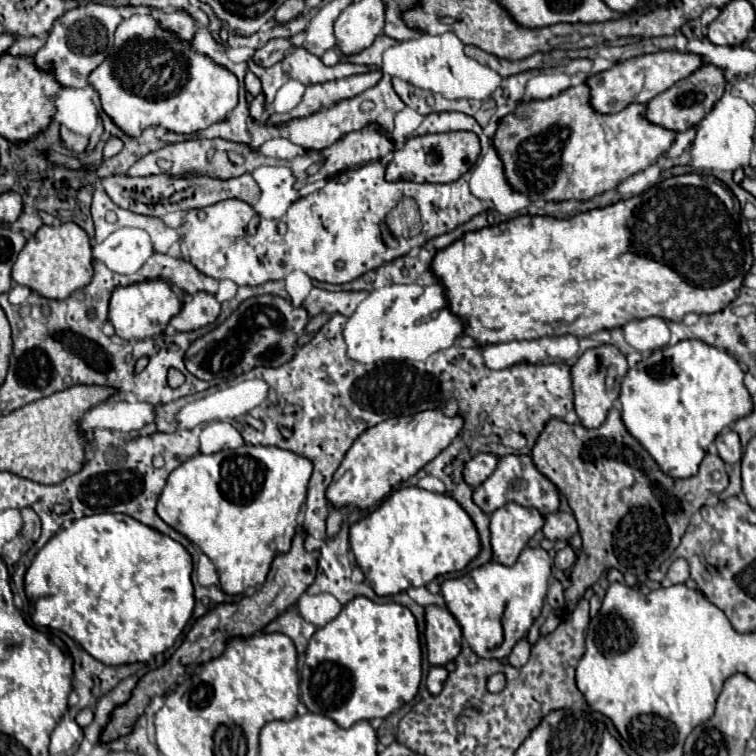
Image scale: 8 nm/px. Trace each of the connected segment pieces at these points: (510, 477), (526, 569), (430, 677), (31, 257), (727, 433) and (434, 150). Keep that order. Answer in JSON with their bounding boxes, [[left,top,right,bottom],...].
[[473,456,559,516],[441,548,553,660],[425,668,447,696],[13,222,93,300],[715,428,743,464],[385,132,479,182]]

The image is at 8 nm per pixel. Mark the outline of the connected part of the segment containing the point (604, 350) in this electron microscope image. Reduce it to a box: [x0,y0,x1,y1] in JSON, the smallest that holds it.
[571,344,629,428]

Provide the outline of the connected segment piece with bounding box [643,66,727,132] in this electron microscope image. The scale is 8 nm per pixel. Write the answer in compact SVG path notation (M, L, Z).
M701 66L691 76L679 80L669 90L661 92L659 96L655 96L645 106L643 118L649 120L651 124L657 124L657 126L665 128L665 130L685 132L687 128L693 128L695 124L699 124L711 112L713 104L721 98L725 88L727 88L727 82L723 78L723 70L721 68L717 68L717 66Z

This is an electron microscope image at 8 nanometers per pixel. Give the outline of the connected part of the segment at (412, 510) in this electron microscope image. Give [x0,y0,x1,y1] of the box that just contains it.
[349,486,481,596]

